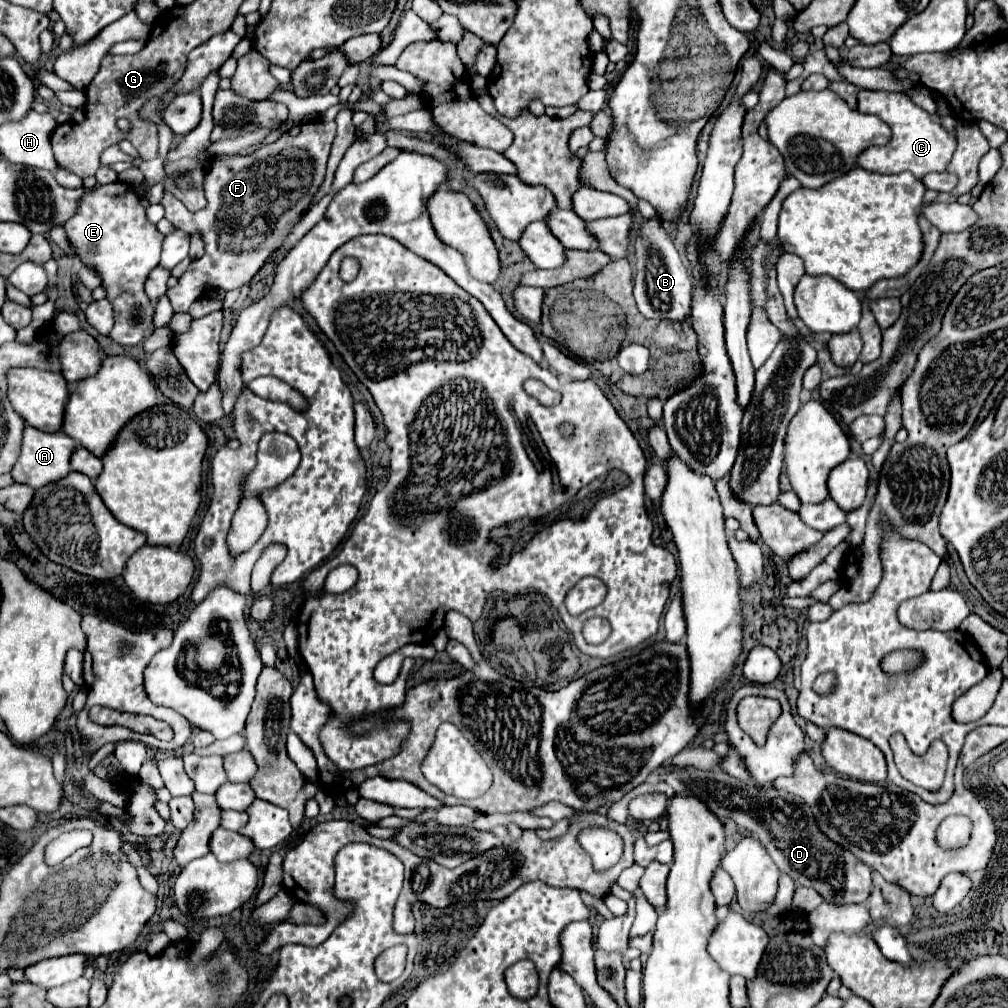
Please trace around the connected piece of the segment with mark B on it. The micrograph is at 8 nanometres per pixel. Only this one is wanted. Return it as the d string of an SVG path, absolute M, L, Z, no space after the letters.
M650 219L642 225L640 235L634 243L636 249L636 275L634 275L634 299L638 309L648 319L670 319L682 321L690 315L690 299L692 299L692 283L694 277L682 265L682 259L672 245L672 239L662 229L660 221Z

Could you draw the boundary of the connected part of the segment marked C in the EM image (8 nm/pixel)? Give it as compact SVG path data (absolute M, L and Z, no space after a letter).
M860 89L858 91L858 111L880 117L892 129L892 139L888 145L870 147L858 157L860 167L864 167L872 173L886 173L886 175L910 171L918 179L922 179L924 175L928 175L932 171L946 171L946 167L956 151L956 137L950 135L934 115L930 115L924 109L920 109L918 105L914 105L908 95Z

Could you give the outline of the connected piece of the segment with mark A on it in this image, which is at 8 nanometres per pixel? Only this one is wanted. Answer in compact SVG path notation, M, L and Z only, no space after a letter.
M26 427L24 429L24 439L22 439L22 453L12 469L12 479L16 483L24 483L30 485L34 489L40 489L48 483L60 481L62 477L66 477L72 469L70 469L70 457L76 451L78 443L74 439L70 439L66 433L44 433L38 431L34 427Z

